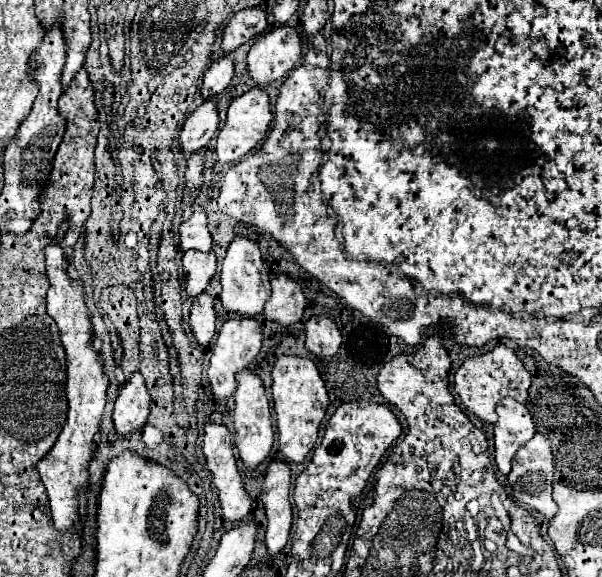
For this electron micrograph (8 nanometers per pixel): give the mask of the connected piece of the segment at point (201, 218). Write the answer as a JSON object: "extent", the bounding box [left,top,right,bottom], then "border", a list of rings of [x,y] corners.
{"extent":[180,208,212,252],"border":[[[196,208],[192,216],[182,222],[180,226],[180,250],[200,250],[200,252],[210,252],[212,248],[212,236],[208,232],[208,218],[204,208]]]}

